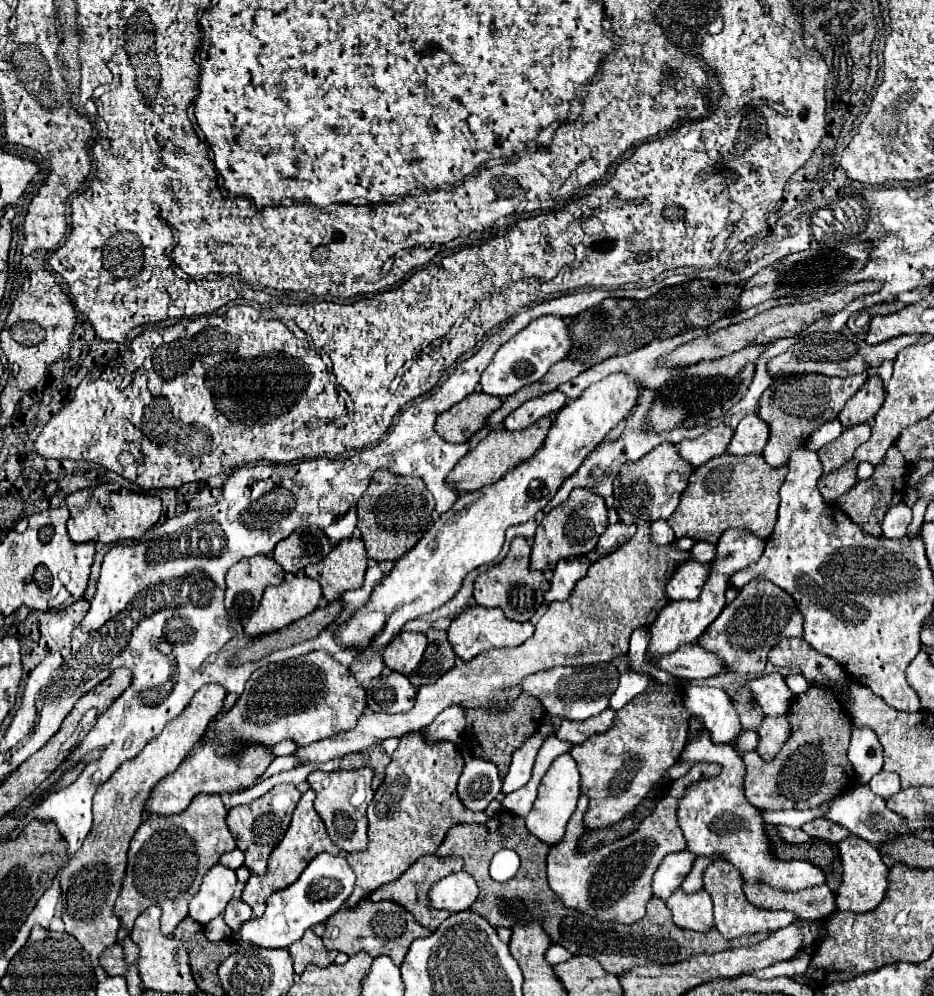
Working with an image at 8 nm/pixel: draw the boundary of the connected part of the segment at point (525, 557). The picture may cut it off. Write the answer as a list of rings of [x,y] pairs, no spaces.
[[[524,537],[512,539],[512,545],[510,545],[510,551],[508,551],[506,559],[476,577],[476,581],[474,581],[476,603],[484,605],[484,607],[500,607],[508,619],[530,621],[530,617],[540,607],[540,601],[544,599],[544,593],[548,591],[550,583],[544,579],[542,573],[530,571],[528,563],[530,563],[528,541]]]

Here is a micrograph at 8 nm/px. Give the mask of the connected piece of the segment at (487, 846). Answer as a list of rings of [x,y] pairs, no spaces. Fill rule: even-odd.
[[[502,809],[494,817],[490,817],[486,823],[452,827],[444,843],[438,847],[436,857],[438,859],[448,859],[448,857],[464,859],[464,871],[470,873],[480,887],[480,895],[470,905],[470,911],[484,917],[492,927],[514,927],[514,925],[538,921],[544,927],[544,931],[552,937],[554,943],[566,947],[572,955],[588,955],[596,959],[612,975],[620,975],[622,971],[628,971],[636,965],[676,963],[698,953],[718,953],[718,951],[728,951],[736,947],[752,947],[768,937],[768,933],[764,933],[764,935],[752,935],[752,937],[746,935],[746,937],[728,941],[718,933],[716,927],[710,927],[708,931],[682,929],[672,921],[672,911],[668,909],[666,901],[656,899],[656,897],[648,901],[646,917],[636,921],[634,925],[594,923],[586,915],[580,915],[578,911],[568,911],[566,907],[560,907],[560,903],[556,903],[556,897],[552,895],[548,881],[546,881],[546,863],[544,863],[546,853],[548,853],[548,845],[536,839],[524,827],[524,819]],[[500,849],[514,849],[520,855],[522,869],[516,873],[514,881],[498,883],[488,875],[490,859]]]

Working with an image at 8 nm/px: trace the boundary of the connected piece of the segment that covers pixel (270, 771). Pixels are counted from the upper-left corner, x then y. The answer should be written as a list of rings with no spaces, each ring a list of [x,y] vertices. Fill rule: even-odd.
[[[276,757],[272,763],[270,763],[270,767],[260,775],[260,779],[256,781],[256,783],[260,783],[264,777],[272,777],[272,775],[276,775],[276,773],[280,773],[280,771],[284,771],[284,769],[292,769],[292,767],[296,767],[298,763],[296,763],[296,759],[292,759],[292,757]]]

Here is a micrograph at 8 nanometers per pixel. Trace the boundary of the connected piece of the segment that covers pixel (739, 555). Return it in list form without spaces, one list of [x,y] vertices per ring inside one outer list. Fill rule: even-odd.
[[[730,529],[724,531],[722,537],[716,543],[716,557],[710,563],[710,575],[702,587],[702,593],[694,601],[670,601],[656,617],[656,621],[650,627],[650,645],[648,645],[648,655],[662,655],[662,653],[672,653],[680,645],[694,643],[704,629],[720,615],[724,609],[724,591],[728,589],[728,579],[734,571],[744,569],[760,559],[764,551],[764,541],[752,535],[750,531],[744,529]]]

